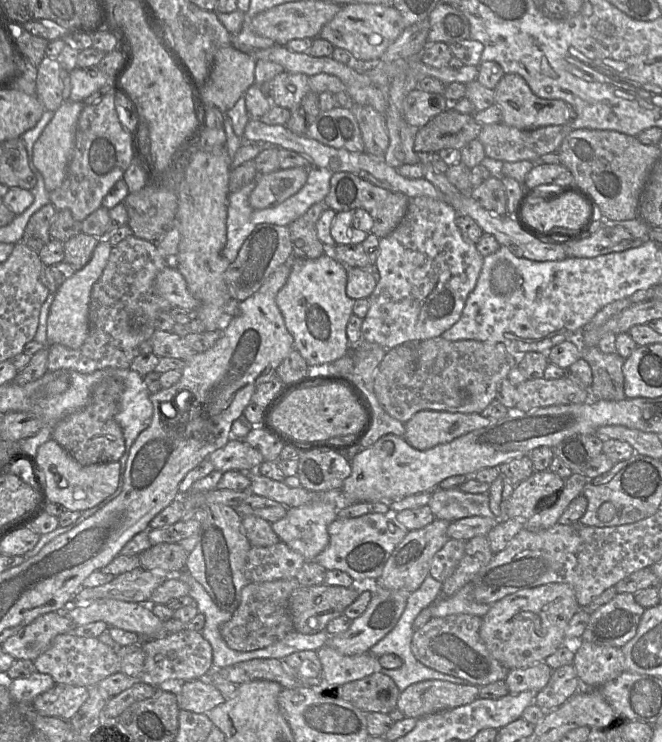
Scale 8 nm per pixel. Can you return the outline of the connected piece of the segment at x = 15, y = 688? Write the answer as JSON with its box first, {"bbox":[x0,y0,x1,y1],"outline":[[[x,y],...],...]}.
{"bbox":[6,672,56,705],"outline":[[[35,672],[27,678],[6,680],[6,686],[13,699],[19,704],[33,705],[37,696],[47,692],[56,685],[48,674]]]}

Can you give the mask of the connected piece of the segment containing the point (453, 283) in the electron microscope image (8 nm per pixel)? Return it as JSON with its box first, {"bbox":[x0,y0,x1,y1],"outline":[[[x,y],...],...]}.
{"bbox":[361,196,484,350],"outline":[[[424,196],[410,199],[407,212],[401,223],[391,234],[380,239],[379,255],[375,263],[380,279],[377,282],[374,292],[368,298],[370,307],[367,315],[363,318],[361,326],[362,341],[375,343],[390,350],[408,342],[424,341],[430,338],[439,337],[460,319],[467,298],[477,284],[484,257],[478,252],[475,244],[466,241],[462,236],[461,231],[456,224],[457,216],[458,213],[443,201]]]}

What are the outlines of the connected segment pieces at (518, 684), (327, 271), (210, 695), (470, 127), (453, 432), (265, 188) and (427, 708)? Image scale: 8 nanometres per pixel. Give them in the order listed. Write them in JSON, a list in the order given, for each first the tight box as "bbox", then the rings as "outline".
[{"bbox":[505,662,553,693],"outline":[[[545,662],[536,663],[527,668],[509,670],[505,682],[510,693],[523,691],[539,692],[551,677],[553,669]]]},{"bbox":[276,251,354,366],"outline":[[[327,251],[316,259],[291,259],[291,272],[286,284],[276,296],[276,303],[283,316],[285,326],[294,339],[294,349],[298,350],[309,366],[317,366],[346,355],[353,347],[347,337],[346,327],[353,315],[354,299],[346,294],[348,268],[335,260]]]},{"bbox":[177,680,226,714],"outline":[[[207,680],[184,682],[177,698],[179,709],[199,714],[211,711],[226,700]]]},{"bbox":[414,108,482,154],"outline":[[[451,108],[433,117],[415,130],[414,150],[418,154],[437,153],[443,149],[461,150],[478,138],[482,125],[471,114],[462,114]]]},{"bbox":[404,410,498,450],"outline":[[[423,410],[404,423],[404,438],[415,449],[428,450],[486,427],[491,420],[498,419],[488,419],[480,413]]]},{"bbox":[249,167,307,210],"outline":[[[303,167],[278,169],[264,175],[257,174],[256,187],[249,196],[249,205],[262,210],[278,206],[296,194],[307,181]]]},{"bbox":[397,680,479,718],"outline":[[[426,680],[408,686],[399,695],[397,708],[407,718],[421,718],[453,709],[479,698],[479,687],[442,680]]]}]

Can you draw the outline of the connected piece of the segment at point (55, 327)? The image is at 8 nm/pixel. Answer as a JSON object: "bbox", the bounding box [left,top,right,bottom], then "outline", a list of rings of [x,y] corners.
{"bbox":[47,240,112,349],"outline":[[[100,240],[93,251],[90,261],[81,269],[62,282],[57,291],[53,294],[54,299],[51,304],[47,318],[47,341],[48,344],[61,344],[71,349],[77,349],[86,340],[89,329],[89,304],[90,295],[94,284],[101,277],[112,246]]]}

